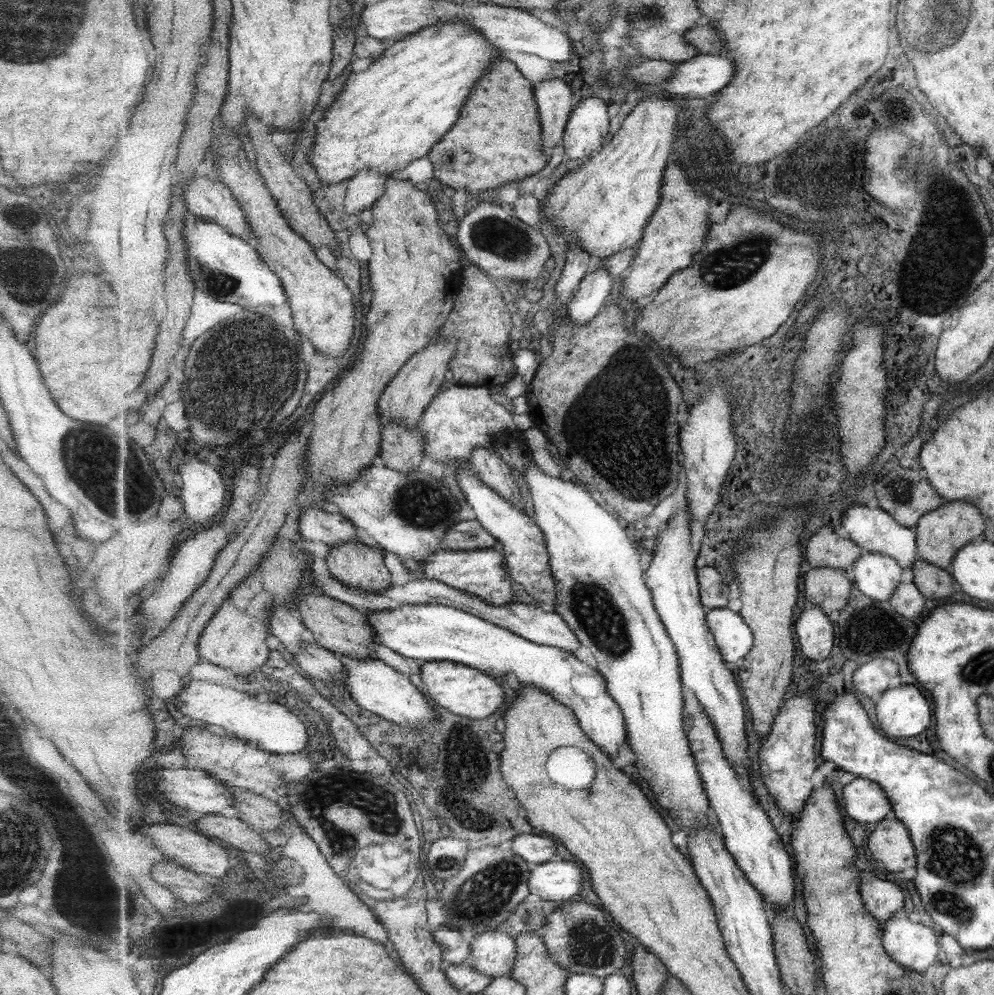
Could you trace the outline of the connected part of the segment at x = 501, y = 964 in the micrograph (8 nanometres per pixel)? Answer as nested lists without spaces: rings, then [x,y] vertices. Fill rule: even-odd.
[[[504,928],[488,929],[485,932],[477,930],[470,935],[472,954],[469,958],[469,964],[475,967],[481,973],[487,973],[487,976],[493,978],[509,974],[518,956],[518,945],[516,936],[511,936],[508,930]]]

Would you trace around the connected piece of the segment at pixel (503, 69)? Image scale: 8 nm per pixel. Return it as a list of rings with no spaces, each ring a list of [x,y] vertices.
[[[499,56],[479,82],[463,108],[461,120],[429,152],[435,163],[433,178],[457,191],[463,188],[473,194],[498,189],[509,182],[519,185],[519,180],[544,174],[550,156],[543,151],[542,116],[531,81],[514,61]]]

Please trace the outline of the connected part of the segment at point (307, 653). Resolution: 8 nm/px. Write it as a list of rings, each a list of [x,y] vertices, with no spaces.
[[[315,640],[297,650],[293,658],[311,678],[326,682],[343,681],[347,676],[347,668],[338,653],[321,646]]]

